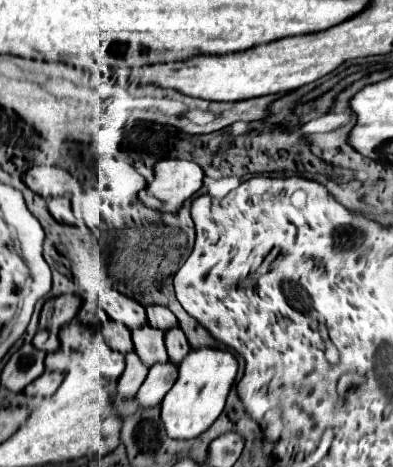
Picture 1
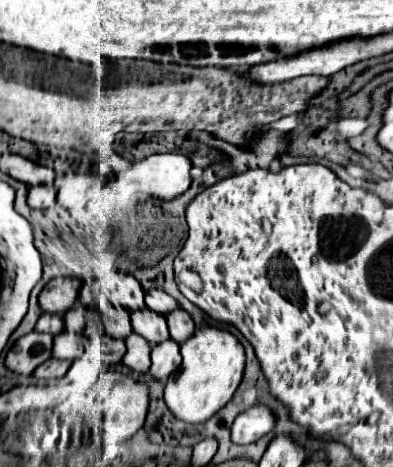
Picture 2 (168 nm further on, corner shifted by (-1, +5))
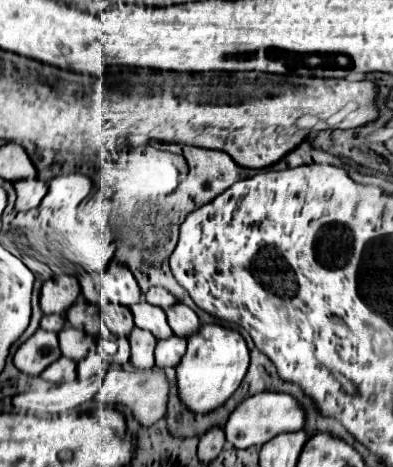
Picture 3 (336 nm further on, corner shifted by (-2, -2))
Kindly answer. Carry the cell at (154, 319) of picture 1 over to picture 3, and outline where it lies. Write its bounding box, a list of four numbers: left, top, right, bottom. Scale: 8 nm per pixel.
[145,288,175,310]

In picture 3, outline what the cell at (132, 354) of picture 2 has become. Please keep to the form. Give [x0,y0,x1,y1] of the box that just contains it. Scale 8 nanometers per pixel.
[129,328,155,370]

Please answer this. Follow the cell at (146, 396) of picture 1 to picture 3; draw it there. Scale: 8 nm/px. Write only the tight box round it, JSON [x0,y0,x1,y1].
[155,336,187,368]

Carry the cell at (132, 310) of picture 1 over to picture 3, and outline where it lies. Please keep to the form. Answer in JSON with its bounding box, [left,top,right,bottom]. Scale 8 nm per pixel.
[99,262,139,306]

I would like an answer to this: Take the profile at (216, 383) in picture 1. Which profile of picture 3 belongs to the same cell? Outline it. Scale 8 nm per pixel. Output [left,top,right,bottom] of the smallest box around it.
[177,324,249,414]

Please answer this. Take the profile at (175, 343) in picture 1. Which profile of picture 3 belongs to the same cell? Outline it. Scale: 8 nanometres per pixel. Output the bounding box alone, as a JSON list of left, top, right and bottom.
[165,302,201,338]

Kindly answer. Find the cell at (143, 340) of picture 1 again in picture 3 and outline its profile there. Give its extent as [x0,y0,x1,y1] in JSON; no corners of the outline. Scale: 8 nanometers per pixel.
[131,300,173,340]

